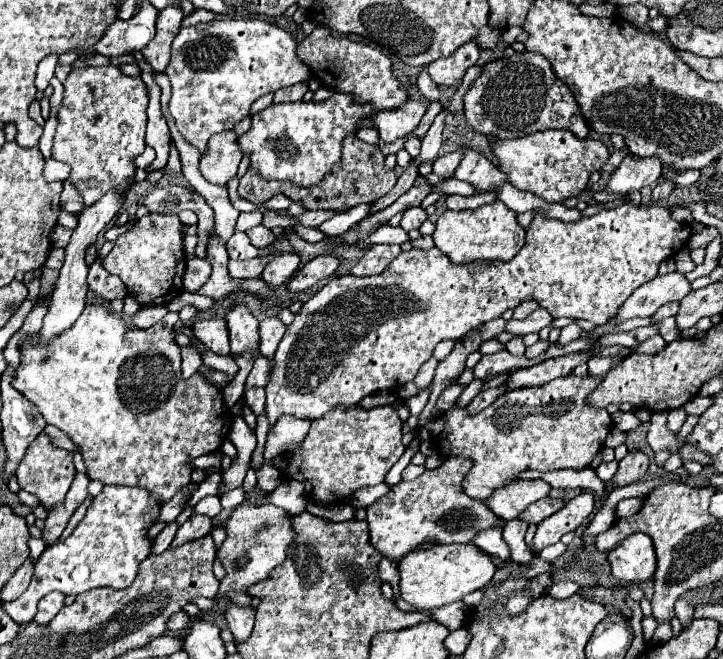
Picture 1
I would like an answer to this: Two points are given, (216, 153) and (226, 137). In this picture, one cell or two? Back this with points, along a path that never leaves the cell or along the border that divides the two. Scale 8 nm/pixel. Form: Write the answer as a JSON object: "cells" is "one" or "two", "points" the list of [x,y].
{"cells":"one","points":[[216,142]]}

